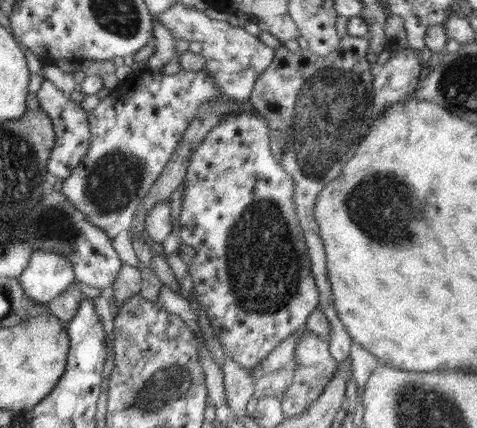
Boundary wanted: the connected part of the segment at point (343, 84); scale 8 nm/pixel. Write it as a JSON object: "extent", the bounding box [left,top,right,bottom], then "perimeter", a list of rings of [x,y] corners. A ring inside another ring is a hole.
{"extent":[249,35,376,365],"perimeter":[[[350,35],[341,38],[338,50],[324,57],[316,55],[310,49],[290,51],[283,44],[277,50],[274,50],[273,60],[255,79],[254,91],[252,91],[249,99],[253,109],[268,122],[269,144],[273,156],[294,180],[295,192],[293,198],[296,204],[297,218],[305,235],[312,273],[319,292],[317,310],[324,313],[324,316],[330,322],[330,326],[332,326],[328,344],[330,344],[330,354],[338,362],[338,365],[350,356],[350,347],[353,341],[348,336],[348,332],[346,332],[342,320],[338,318],[338,312],[334,308],[332,286],[328,282],[328,270],[326,269],[325,245],[319,237],[319,229],[317,228],[316,218],[313,216],[313,209],[320,190],[340,175],[342,166],[353,156],[353,153],[357,150],[357,145],[366,137],[375,118],[374,75],[372,73],[376,70],[368,63],[368,48],[368,37],[361,38]]]}

